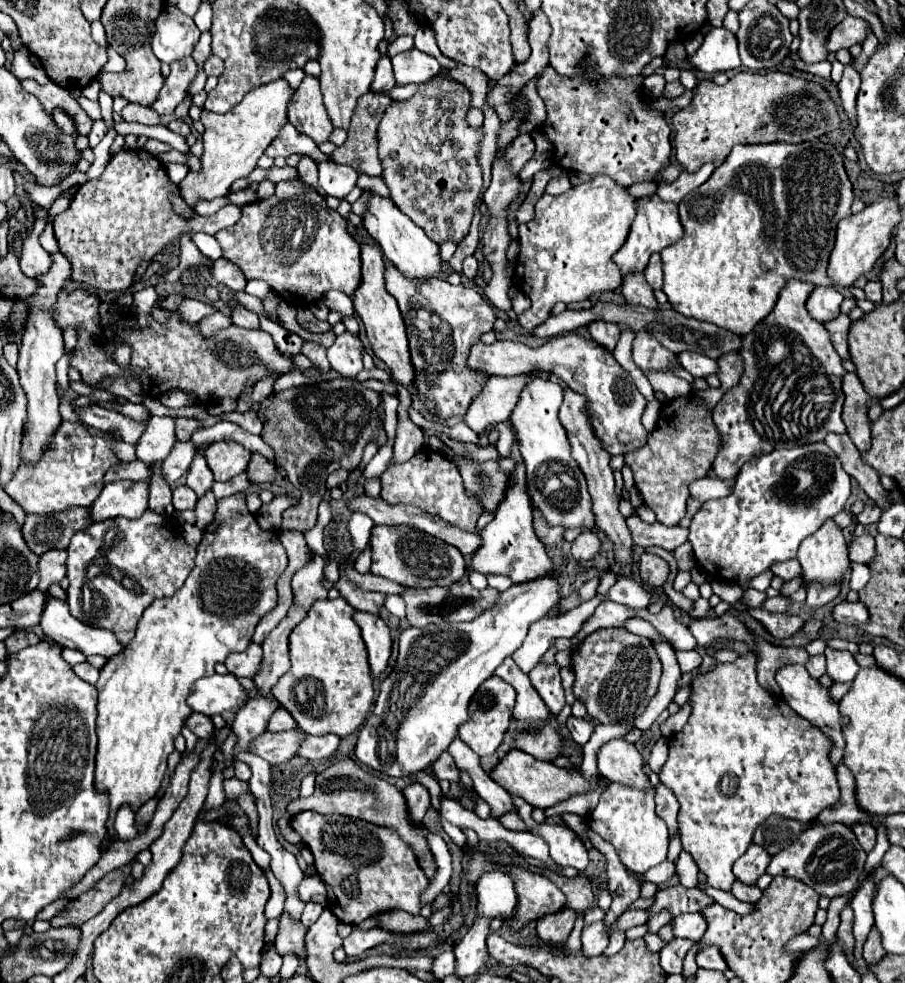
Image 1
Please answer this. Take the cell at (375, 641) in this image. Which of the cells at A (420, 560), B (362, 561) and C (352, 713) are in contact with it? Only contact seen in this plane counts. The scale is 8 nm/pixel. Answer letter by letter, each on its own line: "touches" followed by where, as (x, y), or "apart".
A: apart
B: apart
C: touches (364, 642)

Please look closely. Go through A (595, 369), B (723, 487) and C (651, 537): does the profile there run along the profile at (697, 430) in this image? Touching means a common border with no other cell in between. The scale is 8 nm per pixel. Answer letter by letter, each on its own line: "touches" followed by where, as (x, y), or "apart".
A: touches (640, 447)
B: touches (695, 480)
C: touches (666, 524)

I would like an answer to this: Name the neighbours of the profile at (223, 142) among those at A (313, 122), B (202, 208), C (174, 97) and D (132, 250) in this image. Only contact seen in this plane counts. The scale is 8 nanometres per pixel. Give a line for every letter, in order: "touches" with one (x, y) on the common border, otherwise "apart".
A: touches (288, 105)
B: touches (207, 199)
C: apart
D: touches (180, 190)

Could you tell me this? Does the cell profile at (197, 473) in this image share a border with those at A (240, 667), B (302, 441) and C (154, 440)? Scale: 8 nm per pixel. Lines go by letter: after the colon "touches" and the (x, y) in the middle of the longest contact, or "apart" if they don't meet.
A: apart
B: apart
C: apart

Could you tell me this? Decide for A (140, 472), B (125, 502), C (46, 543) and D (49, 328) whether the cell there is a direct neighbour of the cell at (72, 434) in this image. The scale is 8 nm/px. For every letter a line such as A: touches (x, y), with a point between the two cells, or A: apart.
A: touches (107, 470)
B: touches (98, 495)
C: touches (59, 511)
D: touches (45, 448)

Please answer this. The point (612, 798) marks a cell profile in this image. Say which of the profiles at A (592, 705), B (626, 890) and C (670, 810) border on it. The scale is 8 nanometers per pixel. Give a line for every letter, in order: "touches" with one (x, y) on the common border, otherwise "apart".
A: apart
B: touches (609, 845)
C: touches (658, 814)

